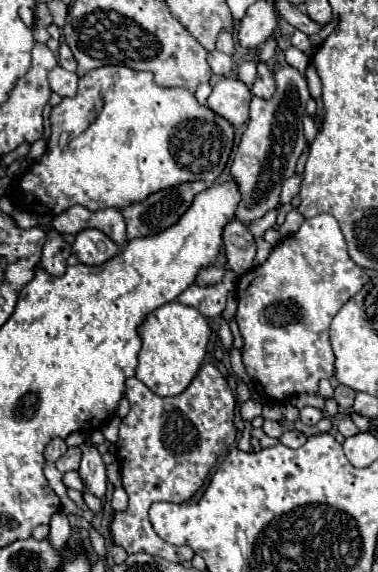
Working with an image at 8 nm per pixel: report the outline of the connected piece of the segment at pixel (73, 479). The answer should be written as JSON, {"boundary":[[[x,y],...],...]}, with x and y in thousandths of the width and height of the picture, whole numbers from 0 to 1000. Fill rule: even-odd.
{"boundary":[[[198,822],[167,829],[167,846],[172,846],[177,853],[198,853],[198,857],[209,857],[209,860],[225,857],[225,850],[220,850],[220,843],[214,843],[214,836],[209,836],[209,829],[204,829]]]}

